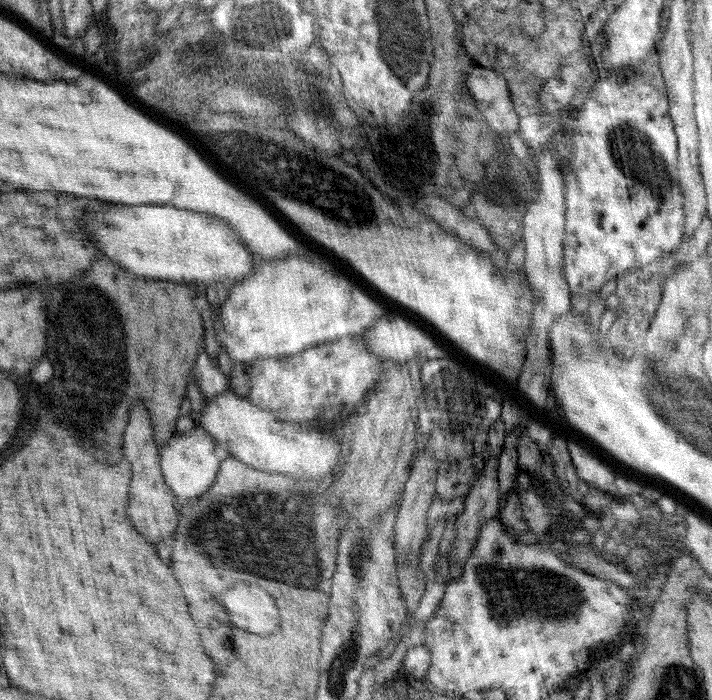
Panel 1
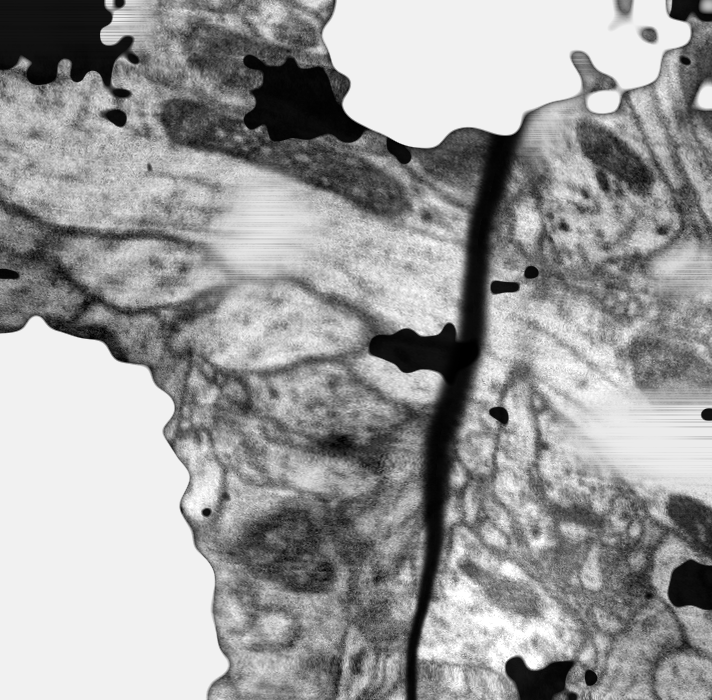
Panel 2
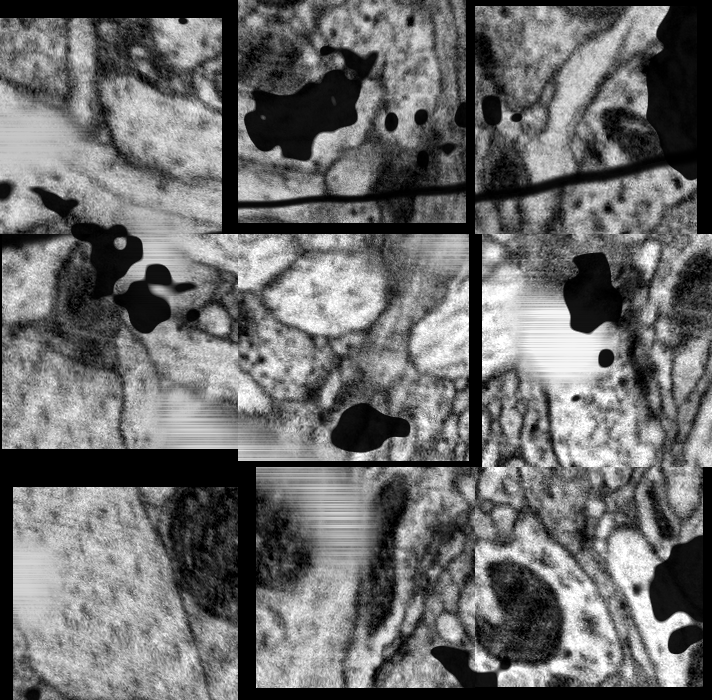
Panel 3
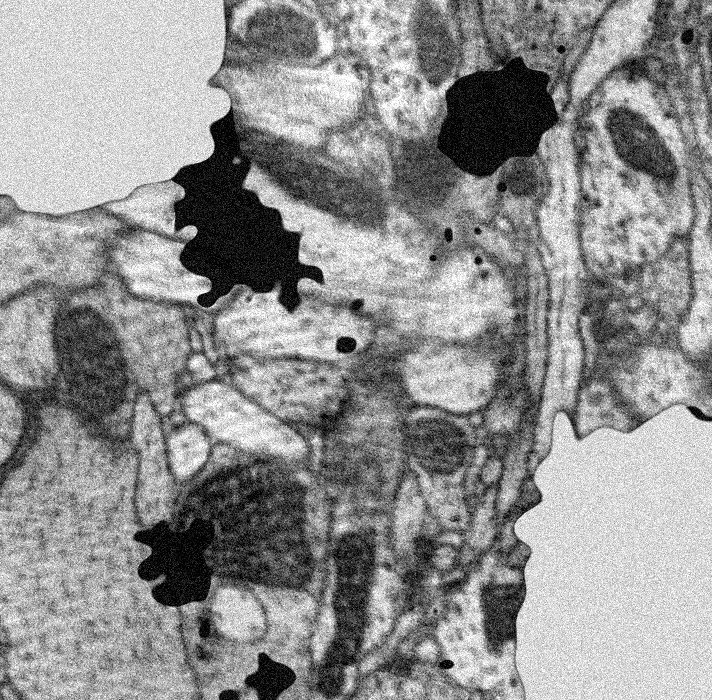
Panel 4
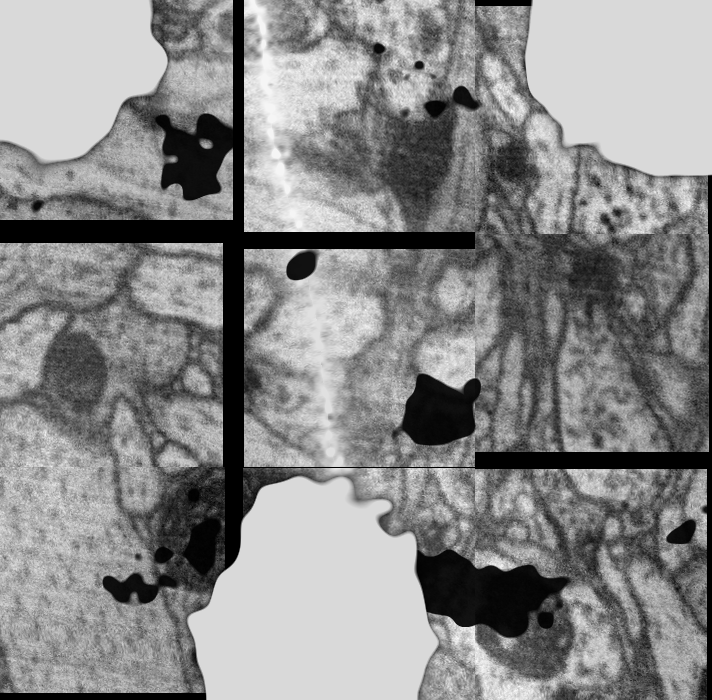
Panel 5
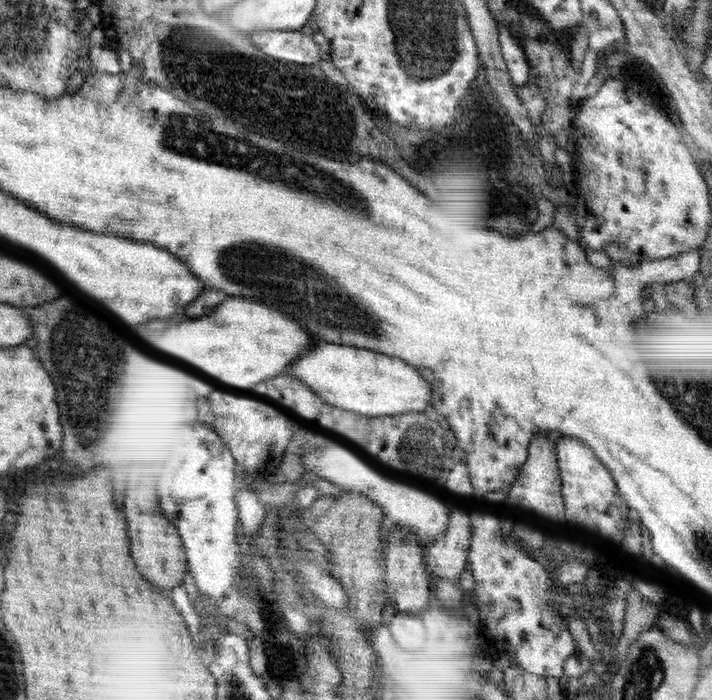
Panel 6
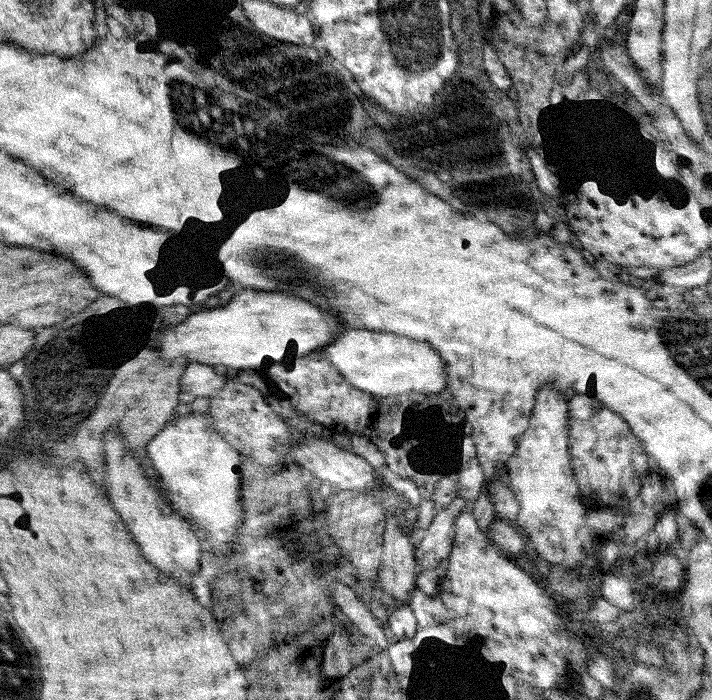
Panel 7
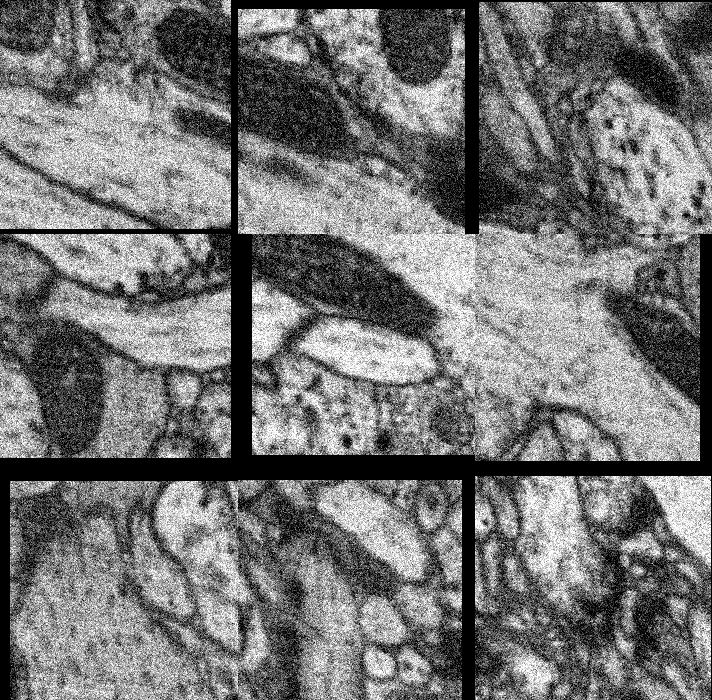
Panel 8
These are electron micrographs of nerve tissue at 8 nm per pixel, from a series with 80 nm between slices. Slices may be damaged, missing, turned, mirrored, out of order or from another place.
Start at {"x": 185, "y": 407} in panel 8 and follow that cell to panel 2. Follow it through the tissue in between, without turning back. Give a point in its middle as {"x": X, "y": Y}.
{"x": 204, "y": 394}

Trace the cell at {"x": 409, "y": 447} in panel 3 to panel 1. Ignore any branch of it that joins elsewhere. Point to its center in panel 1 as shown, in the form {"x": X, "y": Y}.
{"x": 418, "y": 496}

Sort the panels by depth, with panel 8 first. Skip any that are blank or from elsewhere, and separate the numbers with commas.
8, 6, 7, 2, 1, 4, 5, 3

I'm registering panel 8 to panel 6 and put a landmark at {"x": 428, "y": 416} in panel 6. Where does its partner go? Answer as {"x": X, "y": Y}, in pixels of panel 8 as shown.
{"x": 452, "y": 386}

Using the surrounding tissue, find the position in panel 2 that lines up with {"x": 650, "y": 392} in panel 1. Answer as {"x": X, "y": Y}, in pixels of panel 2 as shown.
{"x": 650, "y": 377}

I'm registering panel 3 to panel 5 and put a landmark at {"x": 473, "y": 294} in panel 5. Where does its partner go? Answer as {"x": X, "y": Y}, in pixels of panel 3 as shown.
{"x": 454, "y": 288}

